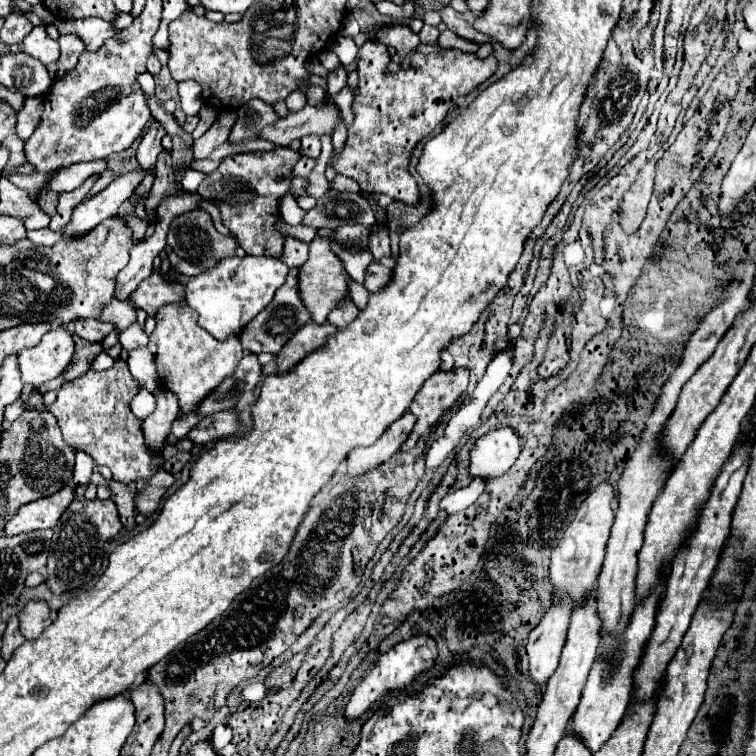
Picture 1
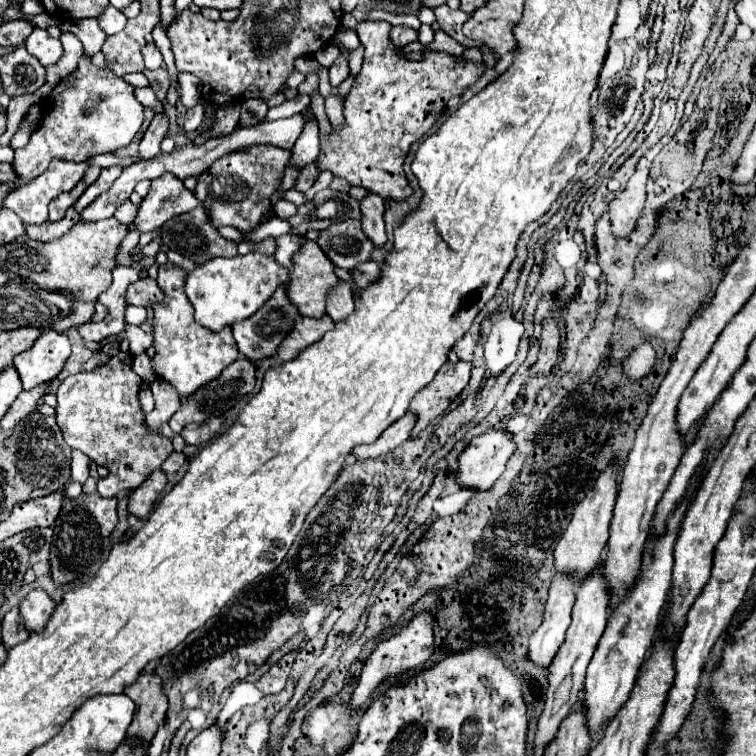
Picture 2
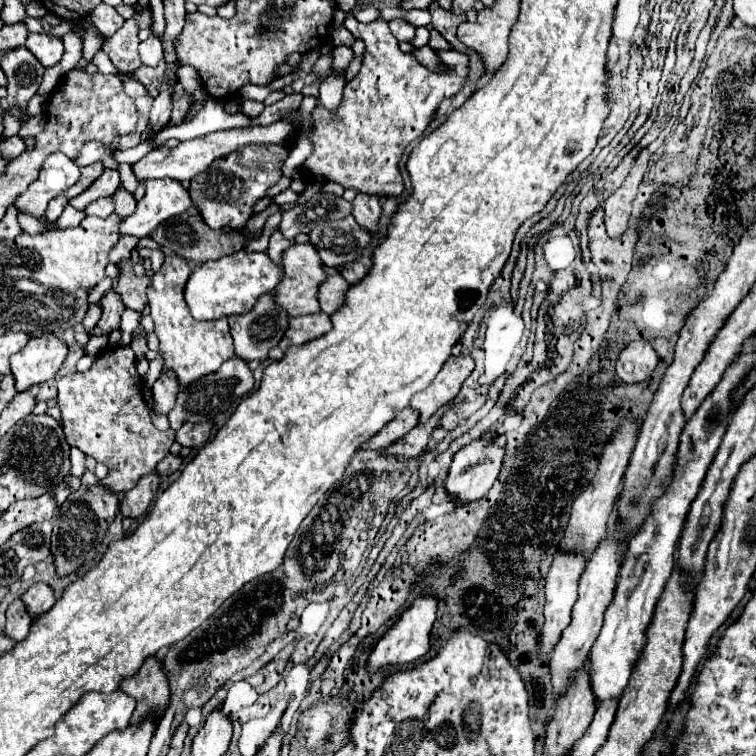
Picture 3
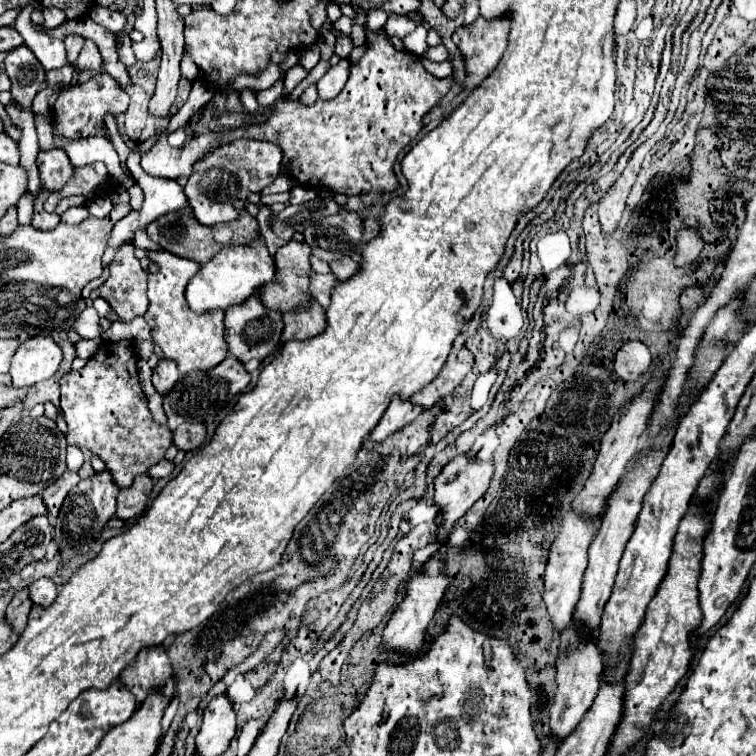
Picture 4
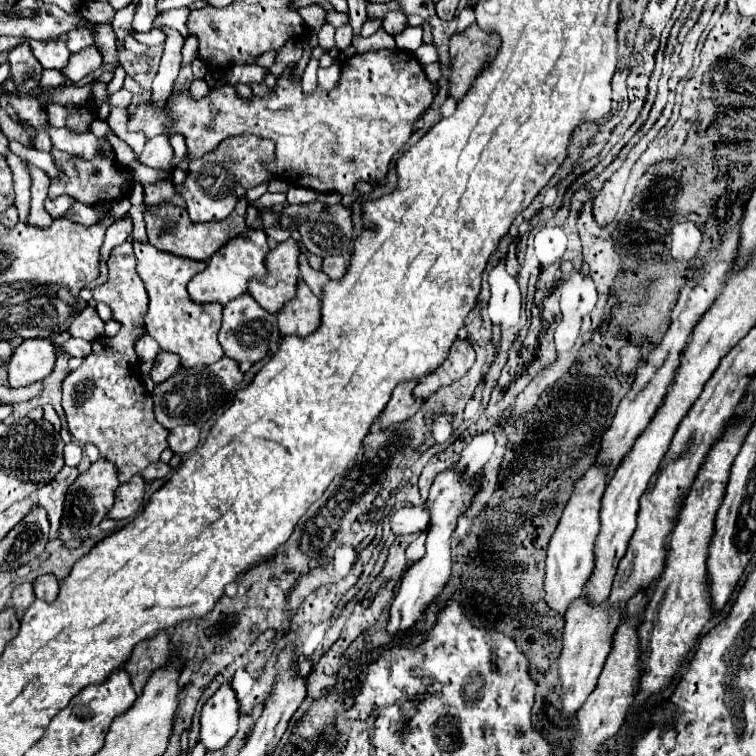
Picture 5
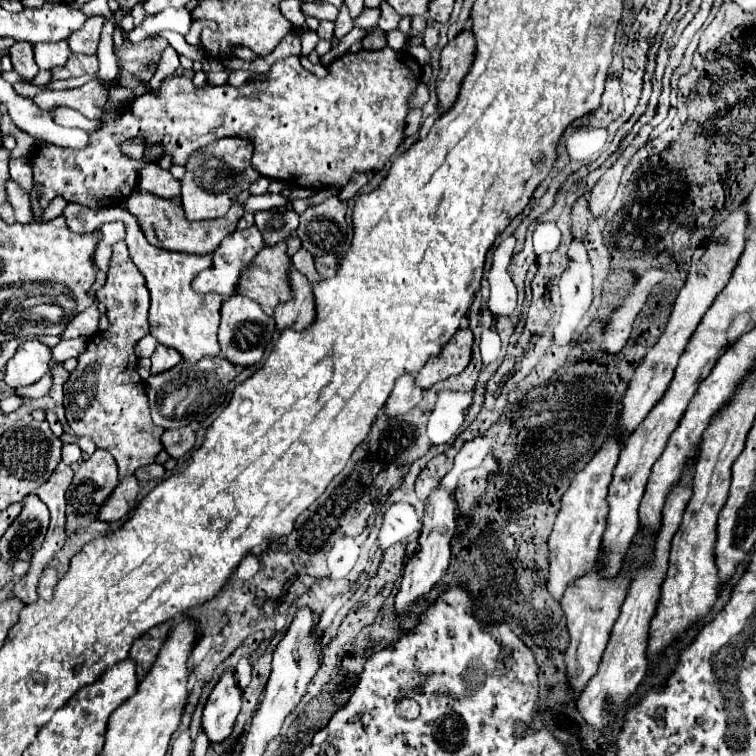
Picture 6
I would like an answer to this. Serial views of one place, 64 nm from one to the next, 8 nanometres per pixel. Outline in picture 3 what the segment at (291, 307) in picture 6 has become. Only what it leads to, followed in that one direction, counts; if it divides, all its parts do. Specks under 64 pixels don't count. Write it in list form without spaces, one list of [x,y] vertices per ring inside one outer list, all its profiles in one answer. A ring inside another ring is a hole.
[[[318,312],[312,316],[298,316],[290,318],[290,328],[286,330],[286,336],[280,340],[280,348],[292,348],[292,346],[302,346],[310,340],[320,338],[332,328],[332,320],[328,314]]]

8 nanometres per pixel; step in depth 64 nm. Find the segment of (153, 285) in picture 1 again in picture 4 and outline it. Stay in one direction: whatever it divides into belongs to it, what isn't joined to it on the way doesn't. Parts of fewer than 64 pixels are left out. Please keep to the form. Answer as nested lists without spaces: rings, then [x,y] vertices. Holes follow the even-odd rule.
[[[132,246],[122,248],[114,256],[110,276],[92,292],[92,300],[94,298],[104,298],[126,322],[146,312],[146,272],[134,256]]]

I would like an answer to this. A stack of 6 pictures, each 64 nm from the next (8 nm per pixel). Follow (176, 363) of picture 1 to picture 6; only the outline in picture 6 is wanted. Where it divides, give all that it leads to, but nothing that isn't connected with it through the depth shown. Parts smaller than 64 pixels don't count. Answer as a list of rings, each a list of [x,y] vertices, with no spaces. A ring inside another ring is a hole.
[[[68,204],[64,210],[64,216],[68,220],[68,226],[74,232],[94,232],[104,222],[124,222],[126,224],[126,244],[132,256],[132,262],[138,264],[140,274],[148,282],[150,290],[150,334],[164,346],[174,348],[182,354],[182,358],[190,364],[196,364],[204,356],[218,356],[220,346],[216,340],[216,332],[220,326],[220,296],[194,296],[194,290],[190,288],[192,278],[204,270],[210,268],[212,256],[182,256],[182,252],[162,252],[162,248],[154,248],[146,238],[142,238],[142,232],[138,230],[136,218],[118,208],[86,208],[80,204]]]

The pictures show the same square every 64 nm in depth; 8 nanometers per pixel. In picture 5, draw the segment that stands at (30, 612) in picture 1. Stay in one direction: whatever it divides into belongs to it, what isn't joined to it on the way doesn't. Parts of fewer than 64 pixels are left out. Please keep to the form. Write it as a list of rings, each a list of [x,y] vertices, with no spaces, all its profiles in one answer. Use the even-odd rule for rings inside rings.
[[[52,574],[36,578],[34,580],[34,596],[44,602],[52,602],[58,596],[58,580]]]

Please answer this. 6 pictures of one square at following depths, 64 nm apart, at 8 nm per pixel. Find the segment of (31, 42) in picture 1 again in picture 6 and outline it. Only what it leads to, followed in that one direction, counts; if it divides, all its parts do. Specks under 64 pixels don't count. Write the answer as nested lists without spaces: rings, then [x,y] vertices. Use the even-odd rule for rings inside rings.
[[[56,42],[56,44],[34,44],[34,56],[36,64],[44,70],[52,70],[56,66],[64,66],[70,56],[68,42]]]

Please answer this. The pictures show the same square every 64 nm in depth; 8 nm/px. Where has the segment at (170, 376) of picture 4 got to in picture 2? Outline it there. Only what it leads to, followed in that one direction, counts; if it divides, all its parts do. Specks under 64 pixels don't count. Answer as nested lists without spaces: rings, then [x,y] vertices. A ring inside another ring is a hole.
[[[156,380],[150,388],[156,400],[156,408],[146,416],[146,426],[152,430],[158,430],[180,408],[180,400],[178,400],[178,392],[174,392],[170,384],[164,384],[164,380]]]

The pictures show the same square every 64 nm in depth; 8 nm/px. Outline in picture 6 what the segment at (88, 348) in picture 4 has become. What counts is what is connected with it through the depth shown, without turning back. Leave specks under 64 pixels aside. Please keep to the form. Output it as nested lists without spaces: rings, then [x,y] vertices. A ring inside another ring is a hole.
[[[74,338],[74,340],[62,340],[60,344],[56,344],[52,348],[52,356],[56,362],[64,362],[68,358],[80,356],[86,348],[86,340],[84,338]]]

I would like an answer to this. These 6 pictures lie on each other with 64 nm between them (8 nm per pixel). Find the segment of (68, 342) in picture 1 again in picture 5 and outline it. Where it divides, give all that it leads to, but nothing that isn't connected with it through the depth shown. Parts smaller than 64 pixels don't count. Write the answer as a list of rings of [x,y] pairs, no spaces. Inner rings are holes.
[[[48,338],[24,340],[8,364],[10,386],[28,386],[52,374],[56,364],[56,346]]]

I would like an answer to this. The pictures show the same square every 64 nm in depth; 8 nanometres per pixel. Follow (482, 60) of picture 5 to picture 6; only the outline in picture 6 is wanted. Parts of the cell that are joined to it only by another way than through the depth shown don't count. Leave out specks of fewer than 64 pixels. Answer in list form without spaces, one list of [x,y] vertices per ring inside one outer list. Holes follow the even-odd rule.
[[[462,30],[442,50],[442,70],[438,76],[438,98],[442,108],[450,108],[460,94],[462,80],[472,68],[476,56],[476,36],[472,30]]]

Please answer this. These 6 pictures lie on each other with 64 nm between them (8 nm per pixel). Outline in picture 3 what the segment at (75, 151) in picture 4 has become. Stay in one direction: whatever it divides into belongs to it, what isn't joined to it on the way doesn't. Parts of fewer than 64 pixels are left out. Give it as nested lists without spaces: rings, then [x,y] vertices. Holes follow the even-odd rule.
[[[90,142],[90,144],[86,144],[86,148],[82,148],[82,154],[80,154],[76,164],[88,166],[92,162],[102,162],[108,168],[118,168],[116,160],[112,160],[110,154],[112,154],[112,148],[102,148],[98,142]]]

